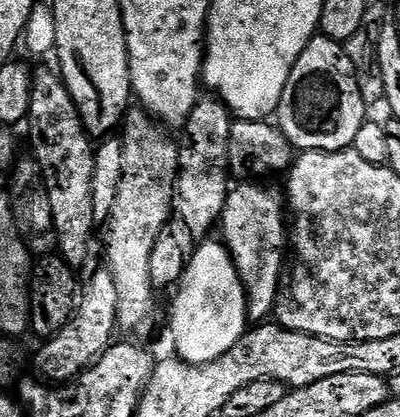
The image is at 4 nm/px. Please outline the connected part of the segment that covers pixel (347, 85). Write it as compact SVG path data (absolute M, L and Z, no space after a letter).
M322 33L305 45L301 57L293 65L289 73L289 81L281 93L277 126L284 137L290 141L292 148L304 151L346 151L354 144L361 125L368 122L369 105L361 97L359 77L355 74L353 61L349 61L344 44L327 39Z

